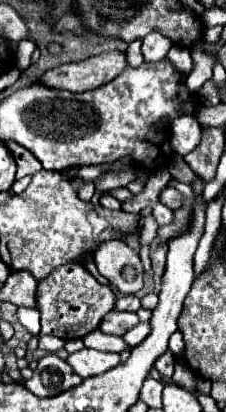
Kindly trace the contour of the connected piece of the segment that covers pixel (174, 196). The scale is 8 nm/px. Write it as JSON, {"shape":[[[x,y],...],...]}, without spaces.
{"shape":[[[165,187],[165,189],[161,191],[161,201],[163,201],[169,209],[177,209],[177,207],[181,207],[183,195],[181,195],[177,189],[173,189],[173,187]]]}

